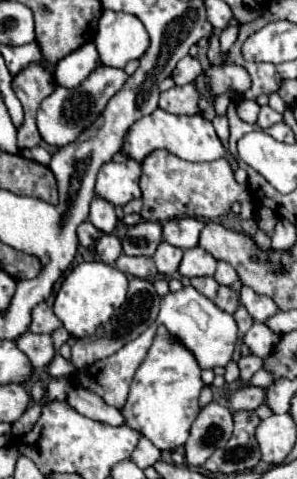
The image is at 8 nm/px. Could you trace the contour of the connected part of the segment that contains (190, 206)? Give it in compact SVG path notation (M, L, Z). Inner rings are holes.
M154 151L142 163L142 219L144 221L168 221L178 215L186 217L206 217L216 219L226 215L236 201L244 201L250 197L246 185L236 183L232 167L226 159L216 159L210 163L190 163L178 159L168 151Z

